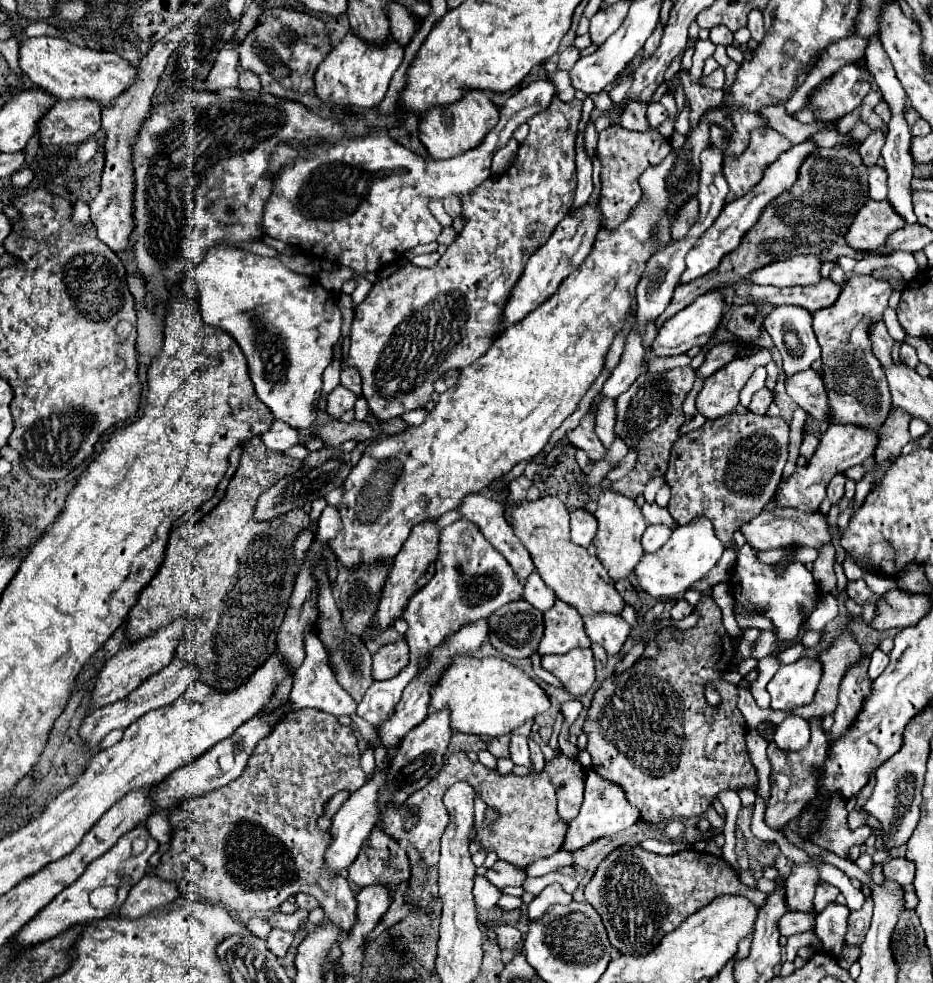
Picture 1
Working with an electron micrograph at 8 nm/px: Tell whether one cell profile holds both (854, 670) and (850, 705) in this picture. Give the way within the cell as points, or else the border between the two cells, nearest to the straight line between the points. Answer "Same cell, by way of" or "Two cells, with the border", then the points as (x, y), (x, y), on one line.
Same cell, by way of (845, 700)

